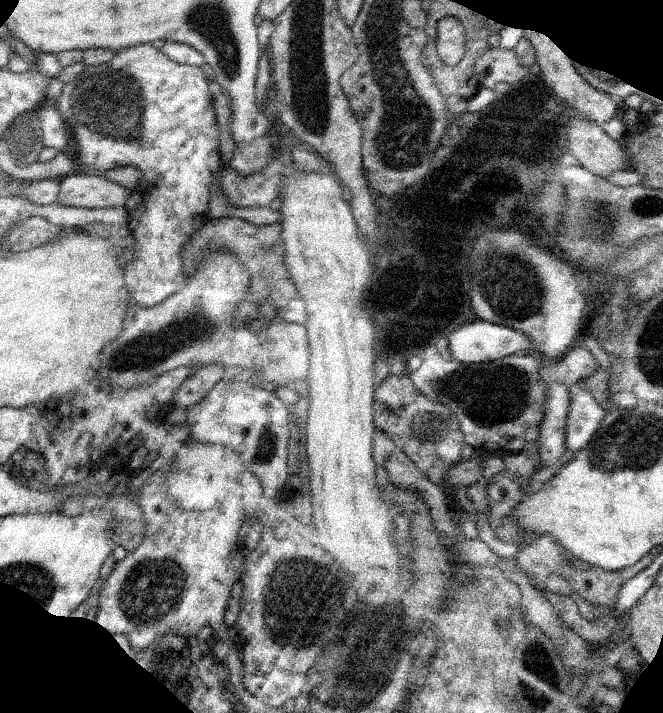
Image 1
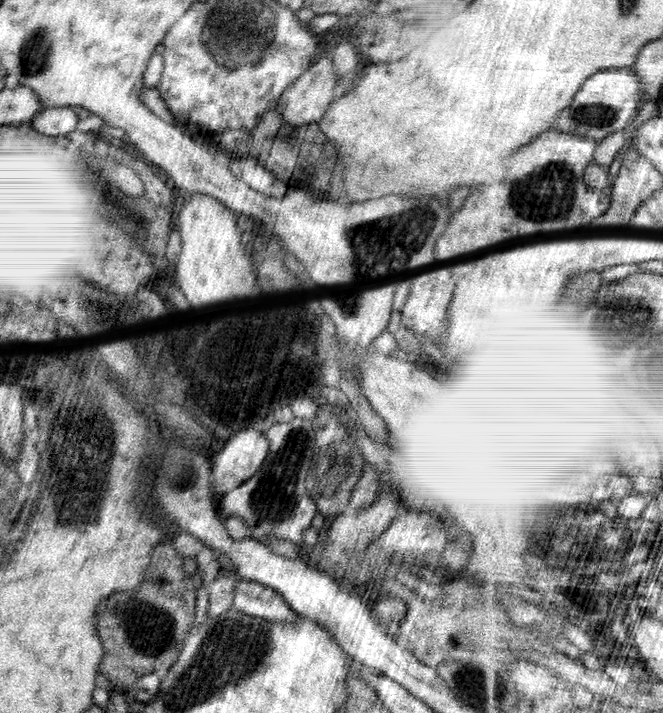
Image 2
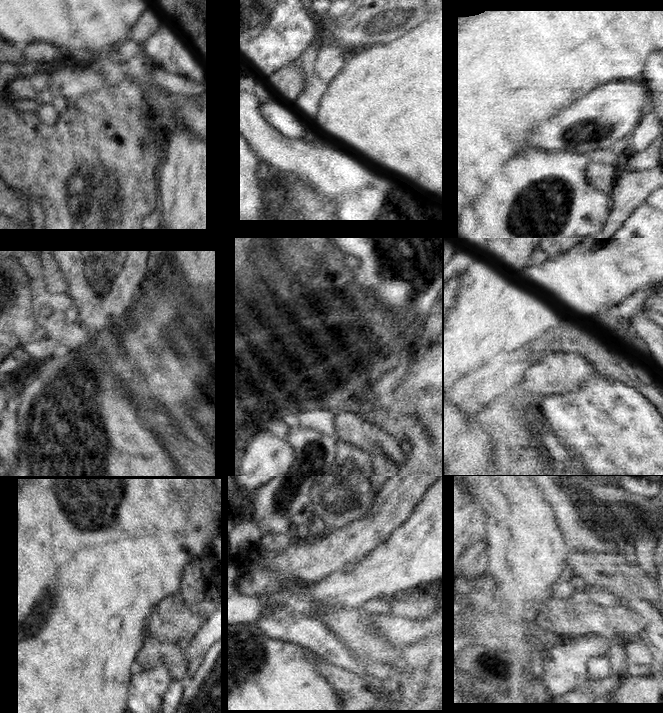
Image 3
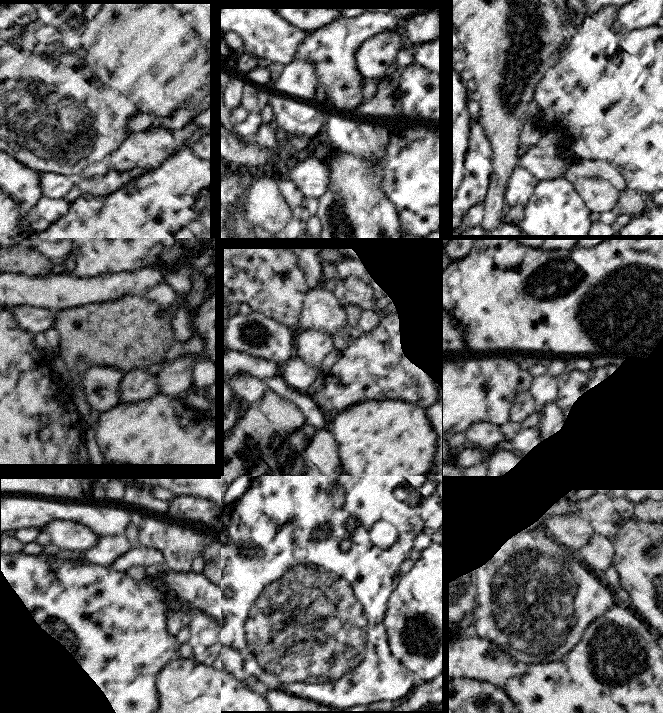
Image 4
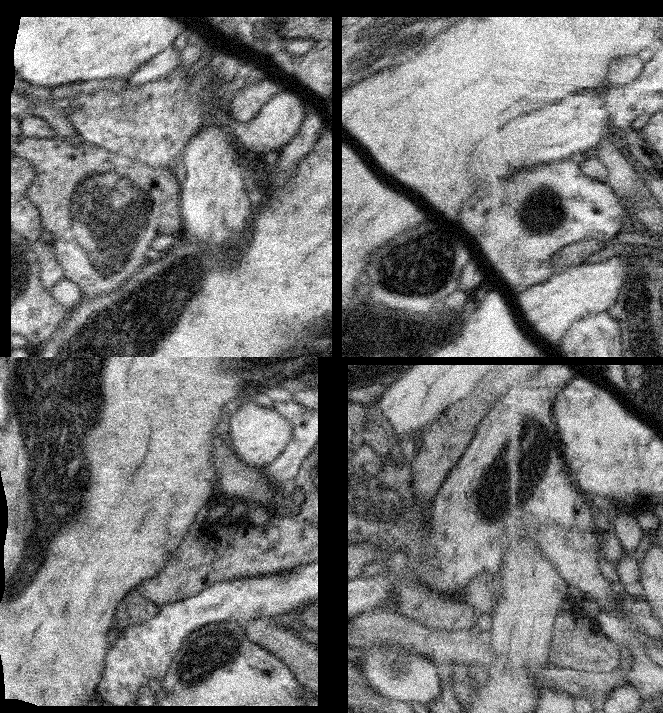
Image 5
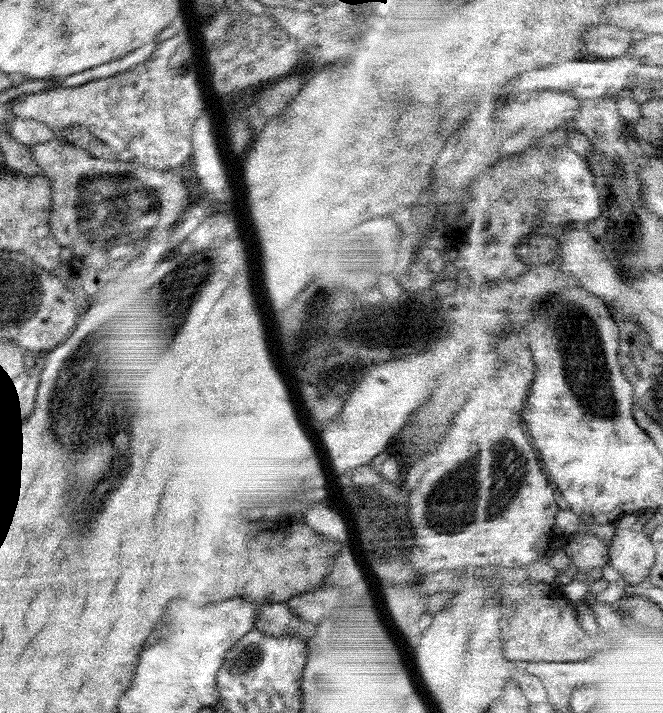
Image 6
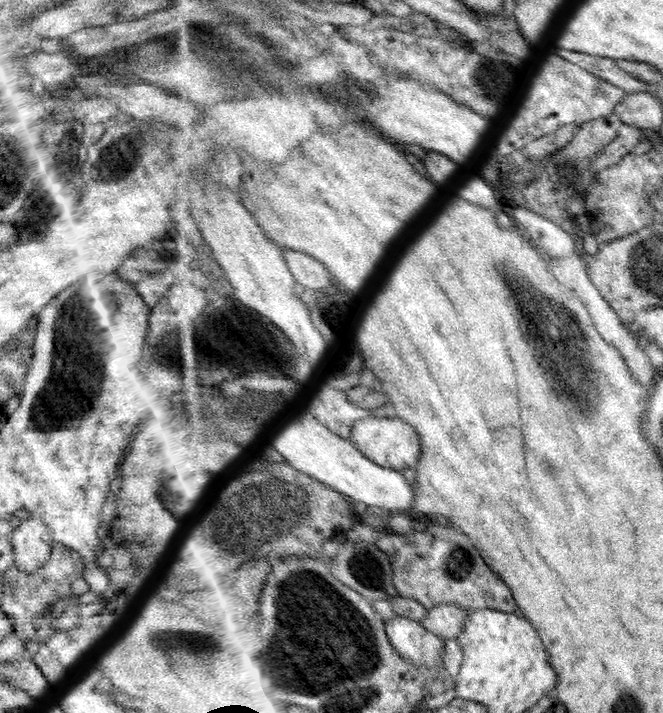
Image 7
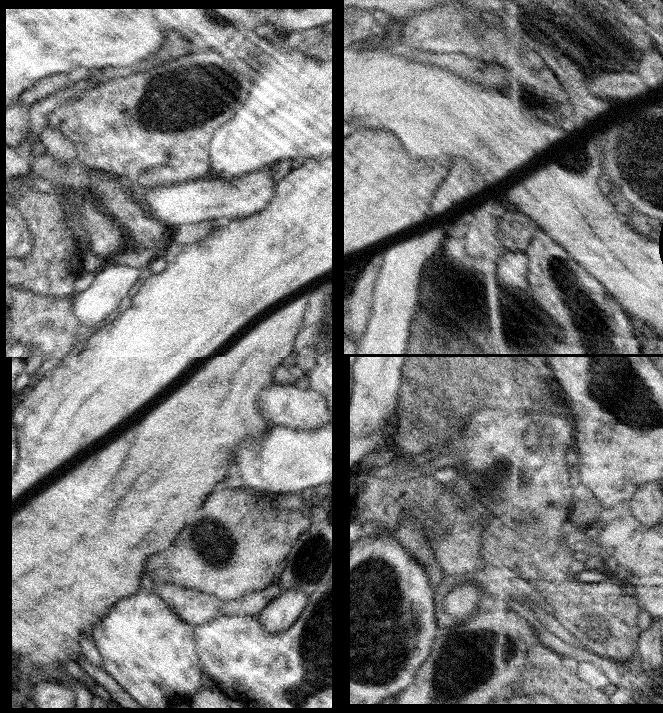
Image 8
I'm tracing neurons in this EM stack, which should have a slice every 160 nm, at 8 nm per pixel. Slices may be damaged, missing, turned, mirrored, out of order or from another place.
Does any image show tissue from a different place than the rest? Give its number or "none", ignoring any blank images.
4

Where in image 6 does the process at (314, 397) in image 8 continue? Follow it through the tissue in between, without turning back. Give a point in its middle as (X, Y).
(285, 431)

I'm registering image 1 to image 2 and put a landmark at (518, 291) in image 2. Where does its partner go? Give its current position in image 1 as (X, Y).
(187, 488)

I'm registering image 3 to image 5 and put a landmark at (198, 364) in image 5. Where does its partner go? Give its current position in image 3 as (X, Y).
(196, 394)

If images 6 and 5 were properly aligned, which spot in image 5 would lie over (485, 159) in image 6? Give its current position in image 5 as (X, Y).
(498, 191)

